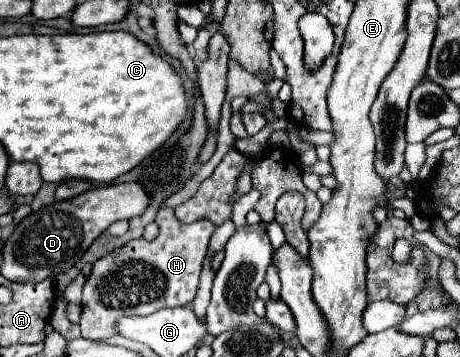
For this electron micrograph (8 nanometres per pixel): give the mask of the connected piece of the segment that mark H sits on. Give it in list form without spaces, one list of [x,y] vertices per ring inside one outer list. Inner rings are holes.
[[[167,207],[157,213],[155,223],[159,225],[157,239],[133,239],[93,263],[93,273],[83,287],[81,335],[85,339],[103,341],[119,335],[117,321],[123,315],[151,315],[163,307],[187,305],[195,297],[201,263],[215,225],[211,221],[183,225]]]

